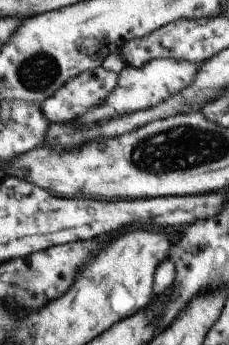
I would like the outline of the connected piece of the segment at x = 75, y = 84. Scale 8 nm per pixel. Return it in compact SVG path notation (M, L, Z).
M102 66L85 70L68 79L55 93L40 103L42 114L51 124L63 124L102 104L116 87L116 73Z

